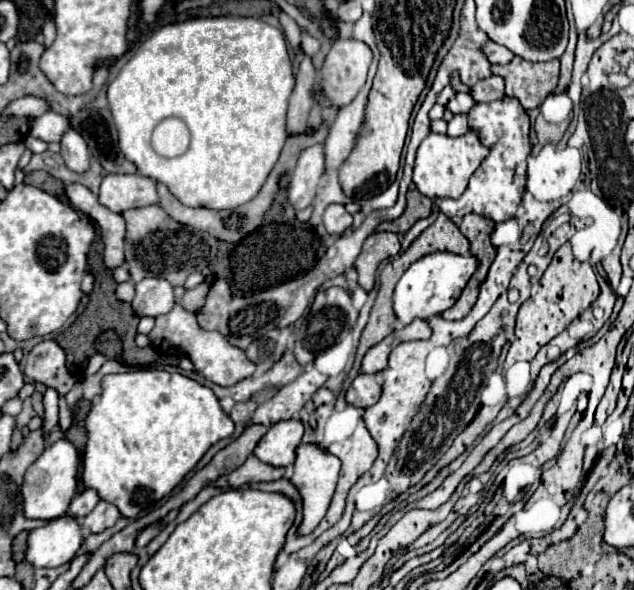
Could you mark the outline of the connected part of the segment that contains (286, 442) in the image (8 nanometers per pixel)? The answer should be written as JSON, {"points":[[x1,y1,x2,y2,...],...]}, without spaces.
{"points":[[298,420,276,422,254,448,254,456,270,466,288,466,296,458,296,448,302,442,302,436,304,436,302,422]]}

